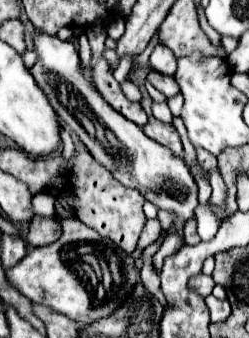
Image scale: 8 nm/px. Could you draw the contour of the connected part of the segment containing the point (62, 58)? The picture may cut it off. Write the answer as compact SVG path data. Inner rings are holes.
M36 33L34 43L36 43L36 53L40 55L40 61L30 69L30 73L34 75L38 85L48 93L50 103L60 115L62 123L68 125L82 139L82 143L88 147L92 157L100 161L122 185L136 187L146 200L152 201L158 209L168 209L176 215L172 223L172 229L174 229L172 235L162 243L160 251L154 255L154 269L160 271L164 259L168 257L168 251L176 251L180 245L184 245L184 237L182 237L184 223L190 217L194 217L194 209L198 206L198 187L188 165L184 163L184 159L176 157L170 149L146 137L142 127L128 121L124 115L114 111L104 101L104 97L84 77L84 69L82 69L74 43L48 37L44 33ZM108 131L114 133L114 137L108 137ZM166 183L182 185L186 189L185 199L180 201L172 195L171 190L166 191L164 189Z

